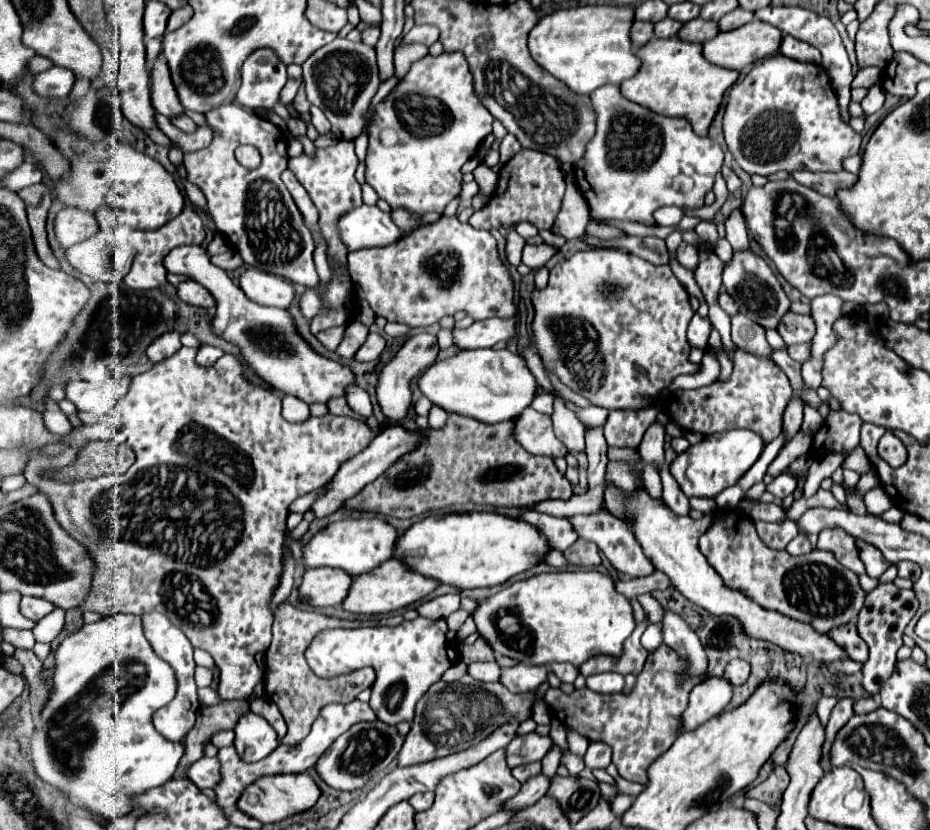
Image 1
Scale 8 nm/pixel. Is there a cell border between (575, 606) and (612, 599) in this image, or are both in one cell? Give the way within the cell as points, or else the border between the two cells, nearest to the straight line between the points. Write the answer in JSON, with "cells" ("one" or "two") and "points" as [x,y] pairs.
{"cells":"one","points":[[594,596]]}

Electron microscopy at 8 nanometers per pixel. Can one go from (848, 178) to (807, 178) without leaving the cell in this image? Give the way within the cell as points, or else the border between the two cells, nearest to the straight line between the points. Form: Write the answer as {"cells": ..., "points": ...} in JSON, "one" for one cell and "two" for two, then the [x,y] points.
{"cells":"one","points":[[827,178]]}

